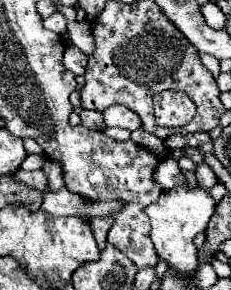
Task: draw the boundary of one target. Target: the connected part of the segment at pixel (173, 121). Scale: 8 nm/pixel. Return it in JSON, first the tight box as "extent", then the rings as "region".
{"extent":[155,91,195,127],"region":[[[183,91],[155,95],[155,117],[163,127],[181,127],[195,117],[195,103]]]}

